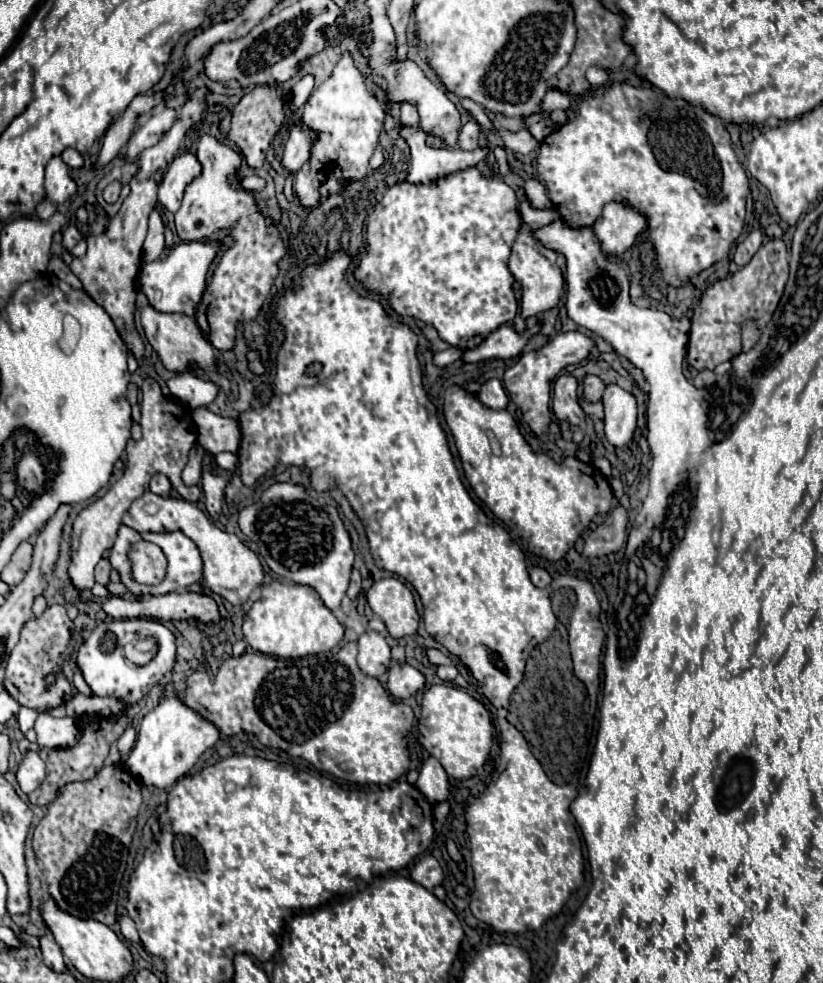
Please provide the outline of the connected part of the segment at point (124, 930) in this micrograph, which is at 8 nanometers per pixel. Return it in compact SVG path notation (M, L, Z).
M123 915L123 917L119 919L119 925L121 925L121 935L123 935L127 941L131 941L131 943L139 943L137 927L135 927L135 923L133 923L131 917Z

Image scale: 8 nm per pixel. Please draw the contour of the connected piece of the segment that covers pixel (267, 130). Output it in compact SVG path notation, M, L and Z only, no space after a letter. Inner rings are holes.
M257 87L243 95L243 99L233 109L231 119L231 131L229 139L237 143L241 155L245 157L249 167L261 167L265 161L265 151L269 143L273 141L275 133L279 131L279 125L283 123L283 99L273 87Z

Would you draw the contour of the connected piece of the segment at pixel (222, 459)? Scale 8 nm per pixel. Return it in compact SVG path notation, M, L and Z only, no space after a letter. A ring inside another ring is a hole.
M217 453L215 455L215 461L221 469L227 469L227 471L235 471L237 469L237 455L235 453Z

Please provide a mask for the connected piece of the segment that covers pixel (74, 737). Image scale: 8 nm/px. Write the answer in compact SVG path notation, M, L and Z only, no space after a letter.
M41 713L37 717L35 733L37 733L37 743L41 747L51 747L51 749L73 747L81 737L81 729L79 729L77 719L71 719L71 717L55 719L45 713Z

